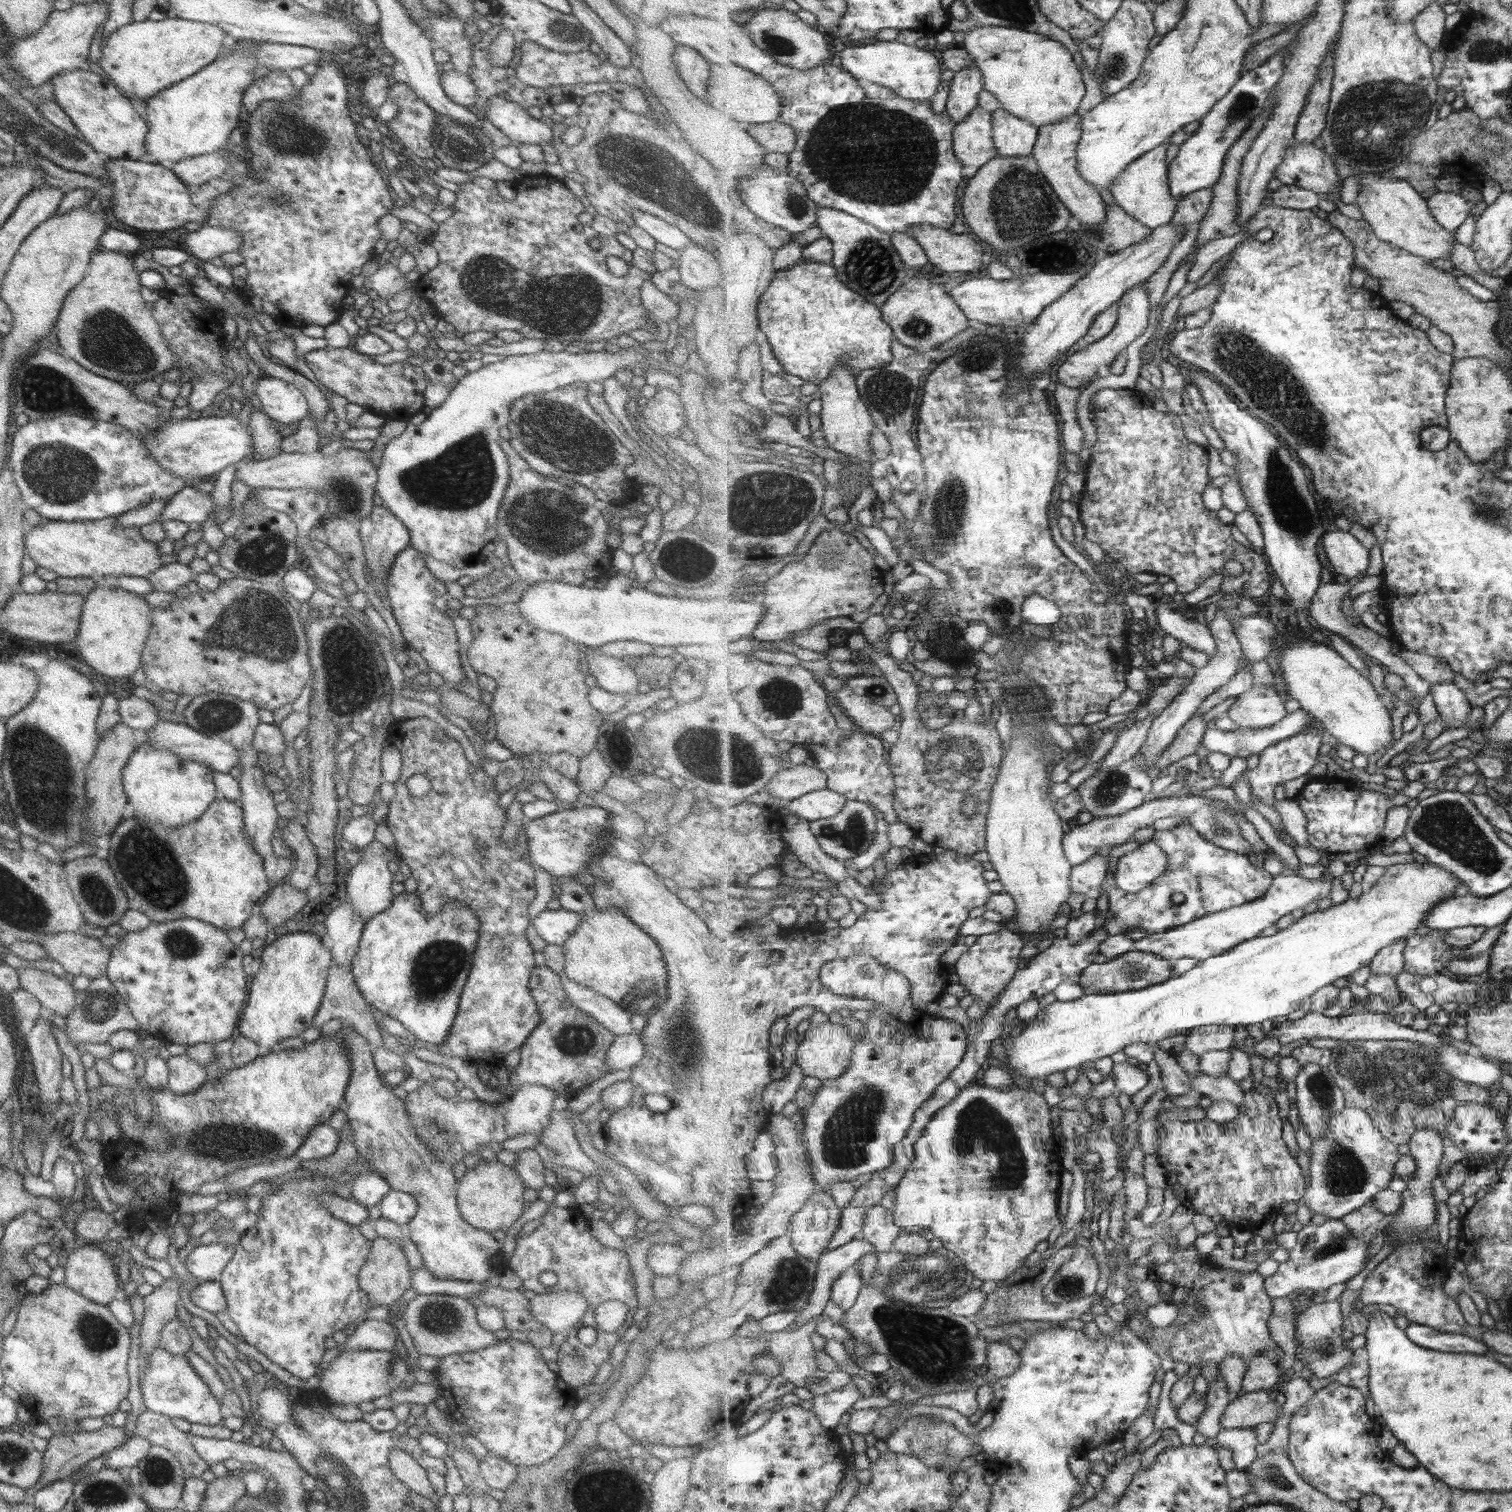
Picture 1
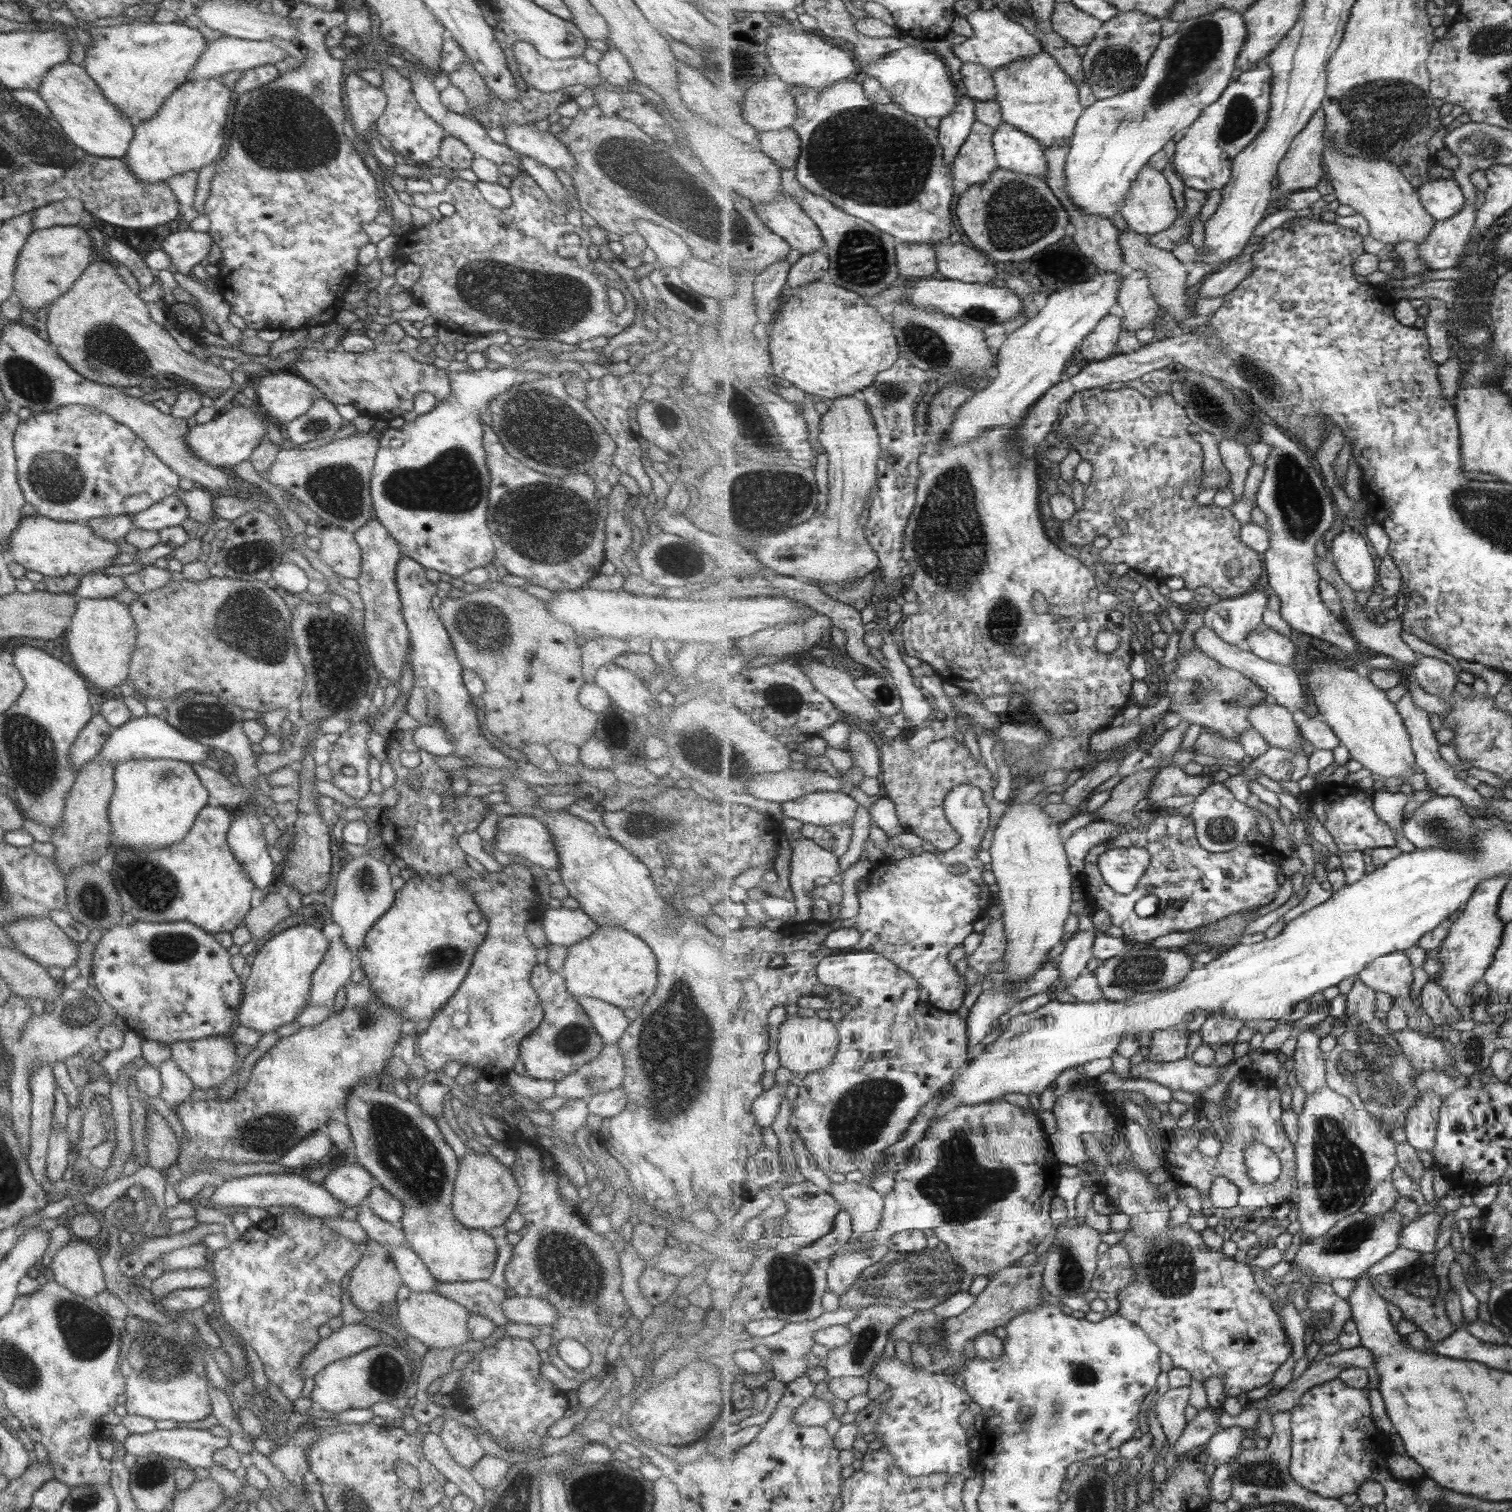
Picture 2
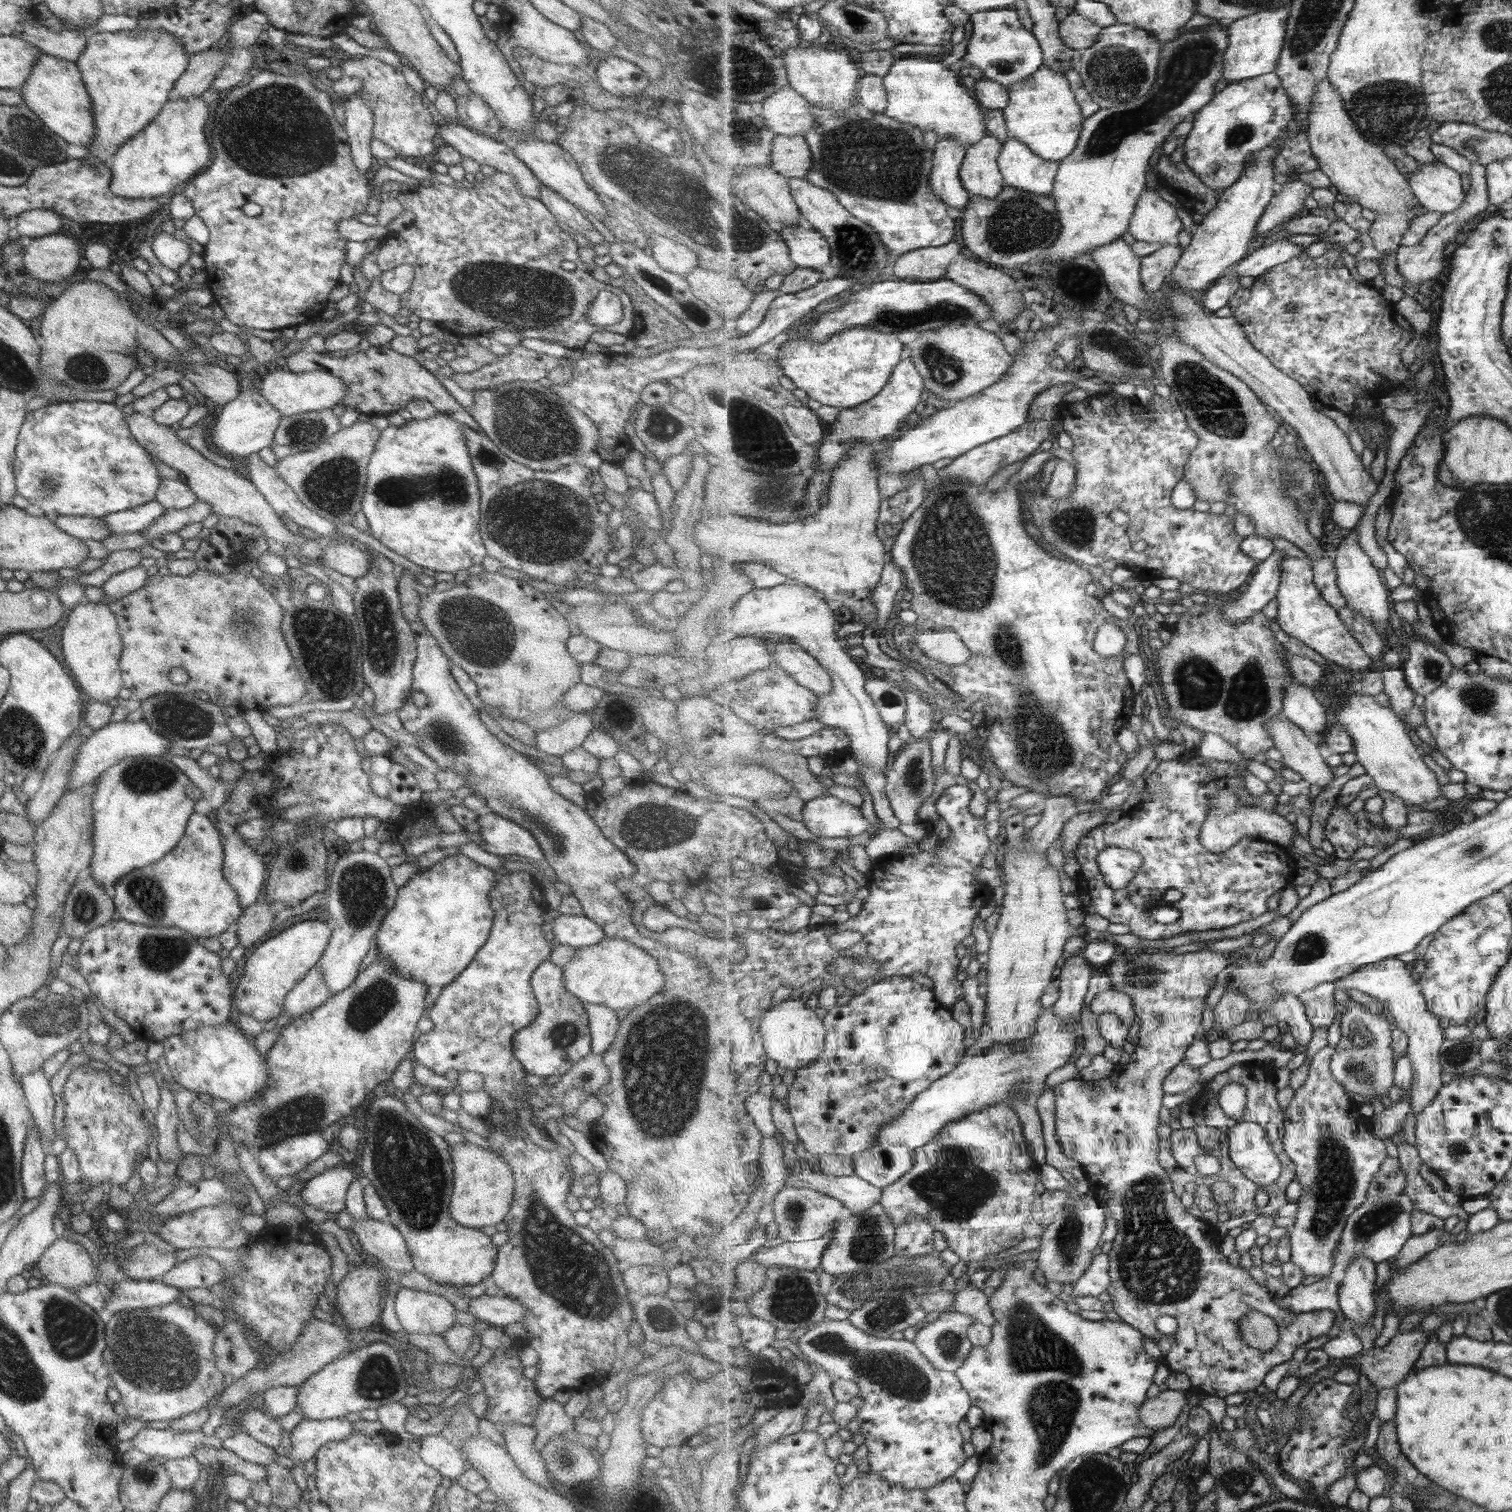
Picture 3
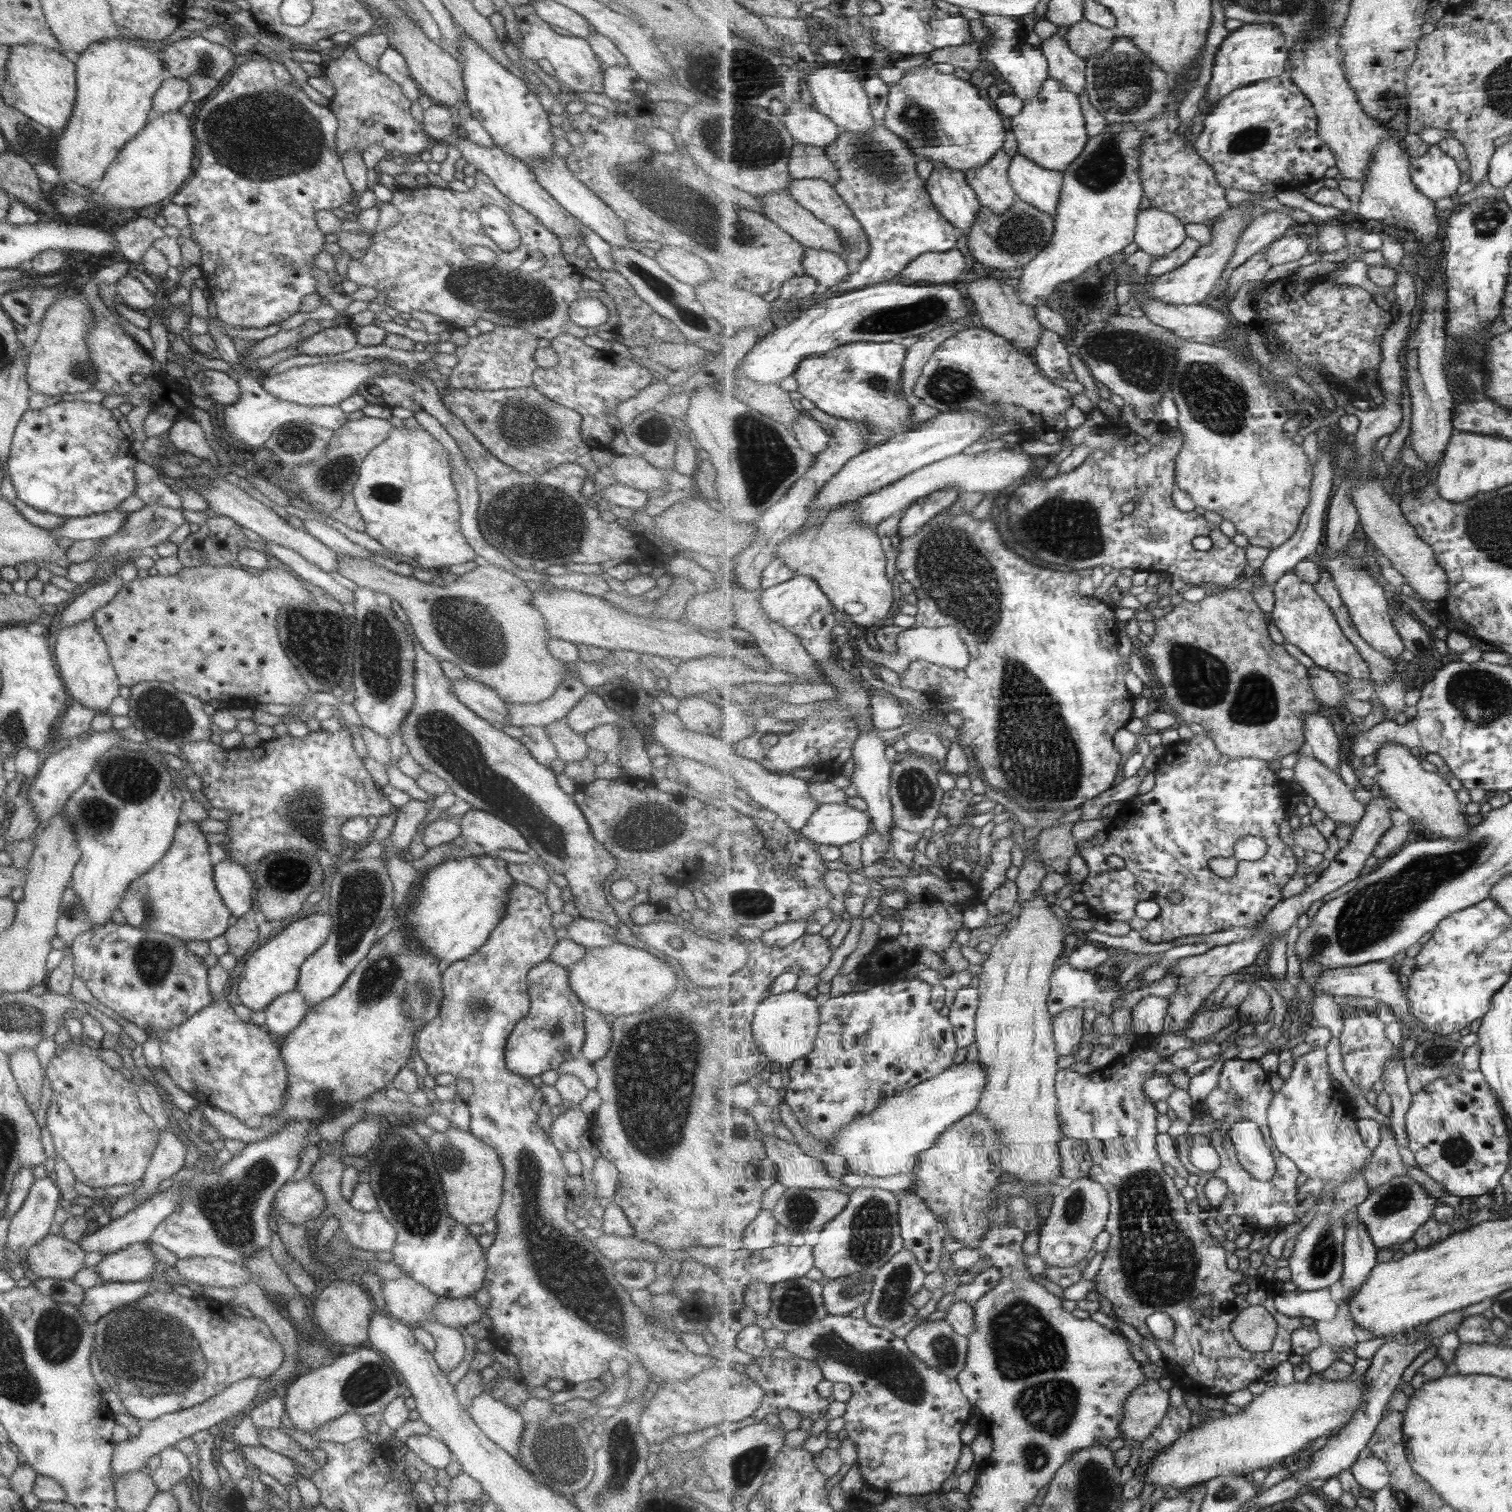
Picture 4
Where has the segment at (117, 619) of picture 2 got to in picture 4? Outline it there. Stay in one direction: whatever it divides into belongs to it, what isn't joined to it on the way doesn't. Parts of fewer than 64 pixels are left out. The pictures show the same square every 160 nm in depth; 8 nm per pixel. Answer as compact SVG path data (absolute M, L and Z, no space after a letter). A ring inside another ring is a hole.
M85 619L61 627L54 647L54 663L66 693L73 698L74 702L93 709L96 714L103 708L107 709L111 700L117 696L119 685L105 641L95 623L91 619Z

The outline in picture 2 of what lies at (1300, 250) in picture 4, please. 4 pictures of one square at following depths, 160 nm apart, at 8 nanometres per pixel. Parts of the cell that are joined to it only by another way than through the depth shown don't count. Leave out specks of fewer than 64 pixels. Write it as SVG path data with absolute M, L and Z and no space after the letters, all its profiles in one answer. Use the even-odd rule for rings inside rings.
M1249 260L1241 264L1223 266L1216 272L1211 272L1199 289L1199 299L1225 297L1241 285L1241 282L1255 272L1255 263Z

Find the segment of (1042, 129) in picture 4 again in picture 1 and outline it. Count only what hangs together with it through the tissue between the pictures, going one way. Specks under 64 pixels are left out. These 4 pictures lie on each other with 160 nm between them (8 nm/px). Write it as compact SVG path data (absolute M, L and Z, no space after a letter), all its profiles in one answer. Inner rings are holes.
M981 26L965 33L963 46L971 53L984 76L984 88L1002 102L1002 107L1015 116L1035 123L1038 128L1056 123L1079 112L1079 104L1085 96L1085 82L1074 54L1061 42L1051 40L1042 33L1027 32L1027 29L1012 26Z

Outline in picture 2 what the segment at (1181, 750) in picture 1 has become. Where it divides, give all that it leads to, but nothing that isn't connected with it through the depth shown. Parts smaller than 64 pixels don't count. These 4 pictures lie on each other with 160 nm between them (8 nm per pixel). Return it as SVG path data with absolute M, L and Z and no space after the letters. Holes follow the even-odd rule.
M1160 768L1139 770L1122 779L1111 790L1110 799L1096 811L1090 812L1096 821L1111 821L1131 826L1140 826L1140 821L1133 812L1135 806L1147 797L1151 783L1160 772Z

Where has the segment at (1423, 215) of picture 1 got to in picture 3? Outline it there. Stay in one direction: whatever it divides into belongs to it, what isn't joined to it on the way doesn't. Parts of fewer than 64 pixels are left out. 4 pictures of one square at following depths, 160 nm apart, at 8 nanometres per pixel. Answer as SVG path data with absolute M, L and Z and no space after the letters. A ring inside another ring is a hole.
M1326 78L1318 84L1314 104L1310 108L1308 139L1318 158L1320 170L1326 174L1340 194L1358 202L1363 208L1373 210L1378 217L1372 222L1371 237L1375 247L1383 253L1397 253L1401 248L1403 234L1409 230L1412 218L1418 216L1413 210L1419 206L1412 191L1410 180L1384 148L1373 144L1351 118L1343 97Z

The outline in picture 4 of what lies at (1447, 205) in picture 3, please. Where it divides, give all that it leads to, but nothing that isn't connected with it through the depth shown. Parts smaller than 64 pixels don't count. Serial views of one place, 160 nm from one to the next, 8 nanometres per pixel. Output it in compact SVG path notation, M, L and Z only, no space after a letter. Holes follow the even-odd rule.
M1437 144L1421 158L1412 158L1411 176L1418 189L1431 200L1441 200L1457 194L1461 186L1461 168Z

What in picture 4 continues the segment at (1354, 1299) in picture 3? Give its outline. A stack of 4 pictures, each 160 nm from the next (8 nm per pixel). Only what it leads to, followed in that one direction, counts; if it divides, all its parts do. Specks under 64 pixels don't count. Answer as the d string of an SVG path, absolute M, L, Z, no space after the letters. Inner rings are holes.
M1354 1211L1346 1215L1347 1231L1344 1244L1344 1272L1339 1284L1332 1286L1333 1298L1341 1304L1352 1299L1354 1292L1365 1284L1365 1280L1379 1265L1379 1249L1375 1247L1367 1227Z

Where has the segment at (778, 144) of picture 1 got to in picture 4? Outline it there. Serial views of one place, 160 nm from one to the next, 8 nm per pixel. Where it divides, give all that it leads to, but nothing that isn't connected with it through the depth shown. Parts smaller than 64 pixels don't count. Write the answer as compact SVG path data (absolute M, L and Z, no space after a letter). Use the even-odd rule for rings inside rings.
M796 141L788 164L793 179L821 179L837 184L840 179L837 165L828 159L825 149Z

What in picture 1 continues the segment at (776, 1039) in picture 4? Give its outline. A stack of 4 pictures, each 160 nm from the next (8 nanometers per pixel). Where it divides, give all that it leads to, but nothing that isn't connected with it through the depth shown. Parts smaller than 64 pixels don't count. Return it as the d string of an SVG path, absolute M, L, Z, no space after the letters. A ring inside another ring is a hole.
M827 1021L816 1027L810 1026L807 1029L804 1039L797 1048L795 1062L803 1067L805 1076L820 1078L822 1081L841 1078L852 1066L852 1055L855 1047L856 1041L849 1036L847 1027Z

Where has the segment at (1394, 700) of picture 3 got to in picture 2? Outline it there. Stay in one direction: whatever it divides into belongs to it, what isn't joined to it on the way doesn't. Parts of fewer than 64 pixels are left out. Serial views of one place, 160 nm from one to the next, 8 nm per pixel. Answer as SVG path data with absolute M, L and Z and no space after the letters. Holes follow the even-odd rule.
M1408 691L1408 693L1405 694L1399 702L1397 702L1397 708L1411 735L1411 743L1415 752L1415 757L1417 758L1417 765L1419 765L1419 767L1424 771L1428 787L1433 789L1436 792L1436 795L1457 796L1457 798L1459 798L1459 800L1461 800L1466 806L1484 808L1484 806L1487 805L1488 799L1485 798L1485 796L1481 796L1475 788L1471 788L1471 786L1465 782L1463 774L1455 770L1447 760L1443 760L1443 758L1441 758L1437 738L1435 738L1435 732L1433 732L1433 728L1431 728L1429 712L1419 708L1414 703L1410 691Z

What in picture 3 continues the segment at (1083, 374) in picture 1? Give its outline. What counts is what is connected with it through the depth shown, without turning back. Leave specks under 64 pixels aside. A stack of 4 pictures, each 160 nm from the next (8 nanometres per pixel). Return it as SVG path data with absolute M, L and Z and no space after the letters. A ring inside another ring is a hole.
M1167 244L1151 256L1142 258L1143 287L1149 295L1159 295L1173 270L1179 264L1185 249L1178 244Z

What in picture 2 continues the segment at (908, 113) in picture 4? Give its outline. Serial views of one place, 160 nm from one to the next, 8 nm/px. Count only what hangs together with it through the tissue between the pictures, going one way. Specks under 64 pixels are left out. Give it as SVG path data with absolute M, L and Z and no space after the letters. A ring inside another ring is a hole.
M909 45L894 50L868 65L859 65L860 71L881 81L881 84L891 92L893 102L902 104L907 112L915 116L935 116L942 120L956 109L959 97L955 94L955 82L951 81L945 60L932 50Z

